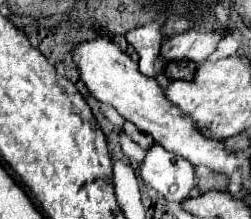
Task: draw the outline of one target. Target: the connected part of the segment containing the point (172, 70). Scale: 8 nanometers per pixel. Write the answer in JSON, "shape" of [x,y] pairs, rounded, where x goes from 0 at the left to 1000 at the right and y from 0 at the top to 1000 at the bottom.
{"shape":[[[685,279],[685,288],[661,297],[653,333],[669,342],[669,361],[733,361],[733,370],[749,370],[749,361],[765,361],[773,315],[781,315],[781,297],[765,279]]]}

